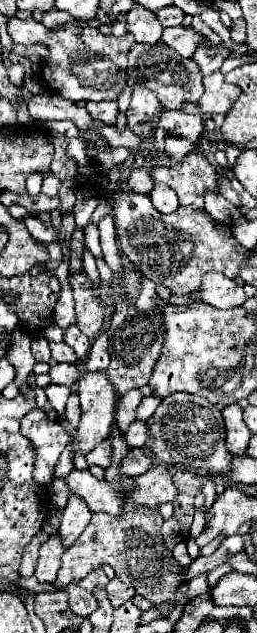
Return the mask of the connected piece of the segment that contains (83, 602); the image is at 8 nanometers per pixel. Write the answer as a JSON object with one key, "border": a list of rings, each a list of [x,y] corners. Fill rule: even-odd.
{"border":[[[71,583],[63,591],[67,591],[67,595],[69,595],[69,607],[71,607],[73,613],[87,617],[97,609],[95,597],[89,591],[85,591],[79,583]]]}

